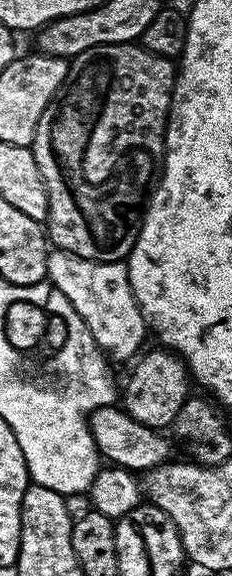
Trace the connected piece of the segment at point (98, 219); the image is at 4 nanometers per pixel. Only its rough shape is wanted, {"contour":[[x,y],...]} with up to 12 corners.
{"contour":[[90,47],[30,146],[48,240],[124,261],[164,163],[173,58]]}

